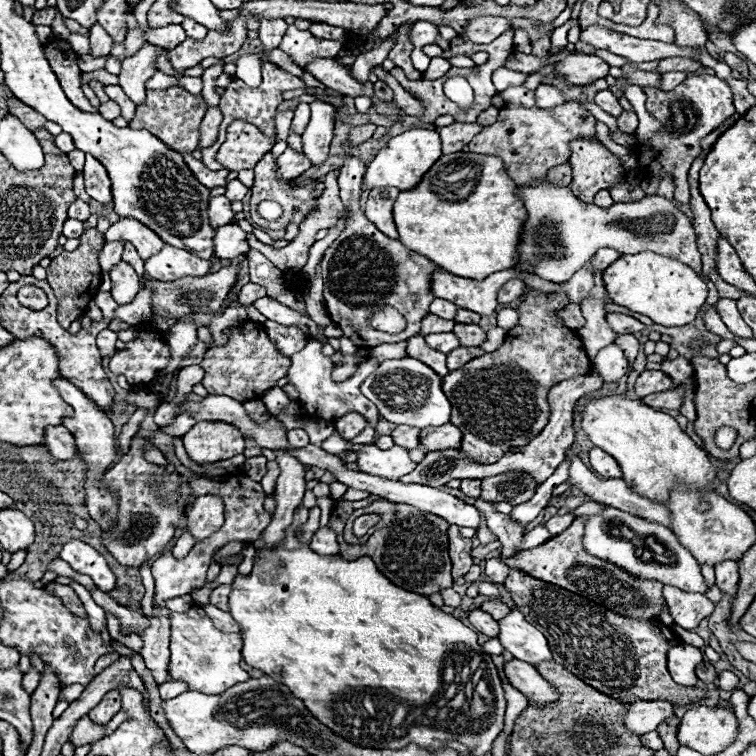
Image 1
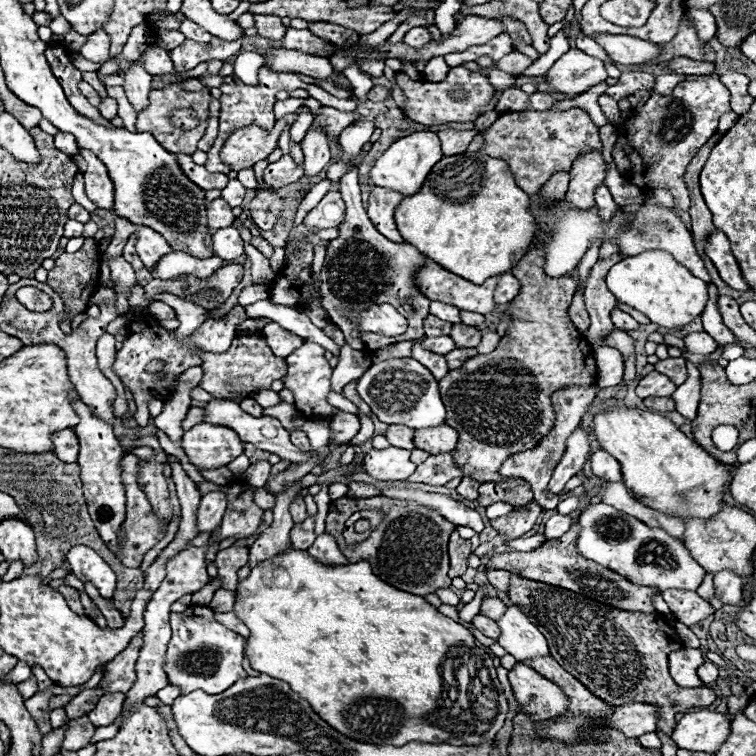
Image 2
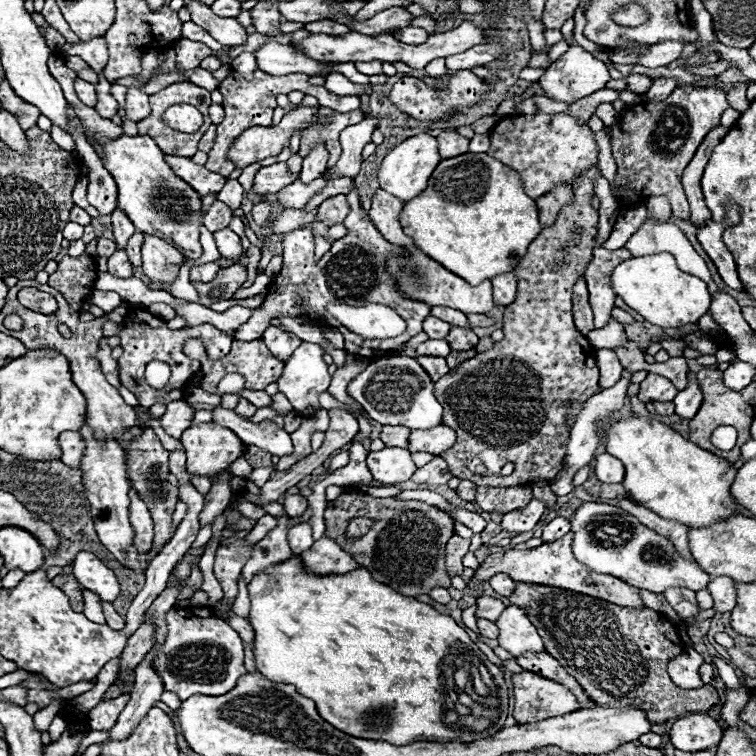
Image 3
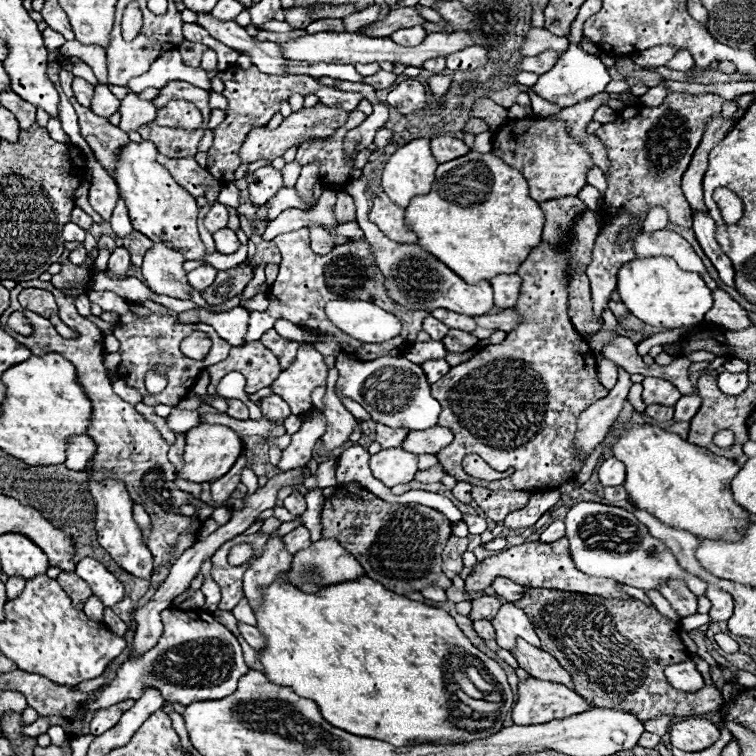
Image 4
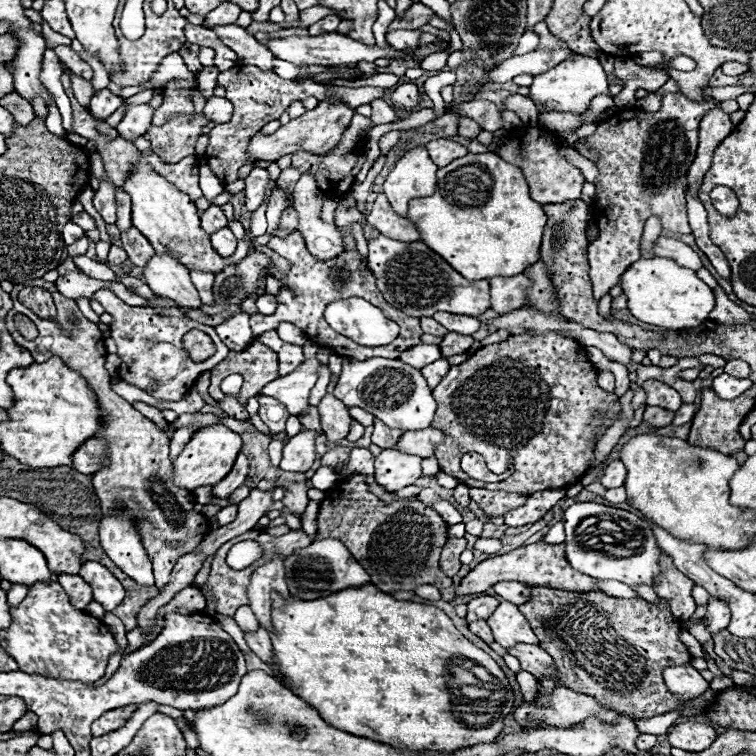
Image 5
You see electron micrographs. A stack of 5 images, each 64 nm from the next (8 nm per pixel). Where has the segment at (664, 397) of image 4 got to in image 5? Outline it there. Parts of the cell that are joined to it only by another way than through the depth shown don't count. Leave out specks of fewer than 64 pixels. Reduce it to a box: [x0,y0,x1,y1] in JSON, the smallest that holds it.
[644,380,682,412]

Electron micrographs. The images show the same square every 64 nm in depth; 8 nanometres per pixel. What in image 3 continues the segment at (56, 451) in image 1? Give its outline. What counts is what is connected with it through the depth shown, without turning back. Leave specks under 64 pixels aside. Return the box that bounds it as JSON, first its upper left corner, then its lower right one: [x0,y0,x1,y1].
[60,432,86,468]

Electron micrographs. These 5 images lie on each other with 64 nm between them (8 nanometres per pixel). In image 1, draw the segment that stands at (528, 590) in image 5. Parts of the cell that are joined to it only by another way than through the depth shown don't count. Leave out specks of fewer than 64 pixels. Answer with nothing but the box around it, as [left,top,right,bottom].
[484,558,510,584]

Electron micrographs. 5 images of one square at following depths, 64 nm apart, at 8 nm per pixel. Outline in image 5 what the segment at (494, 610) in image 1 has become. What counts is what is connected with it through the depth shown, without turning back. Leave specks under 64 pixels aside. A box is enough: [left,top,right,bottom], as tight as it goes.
[466,596,498,622]

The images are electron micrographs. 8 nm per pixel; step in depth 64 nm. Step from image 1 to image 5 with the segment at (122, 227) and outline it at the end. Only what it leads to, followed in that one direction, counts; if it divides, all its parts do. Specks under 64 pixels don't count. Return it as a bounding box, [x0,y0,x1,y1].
[144,256,200,310]

